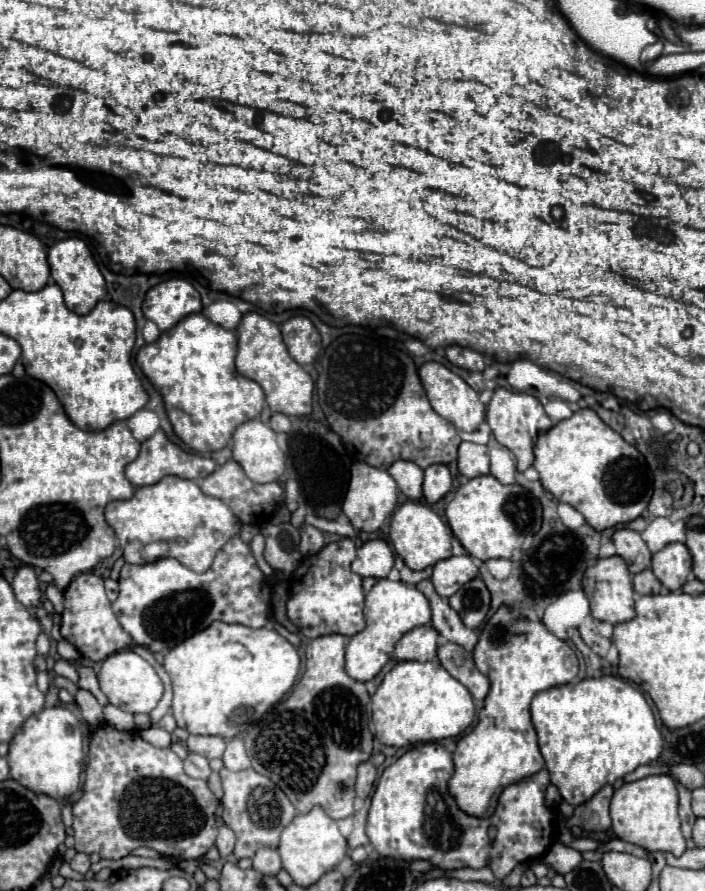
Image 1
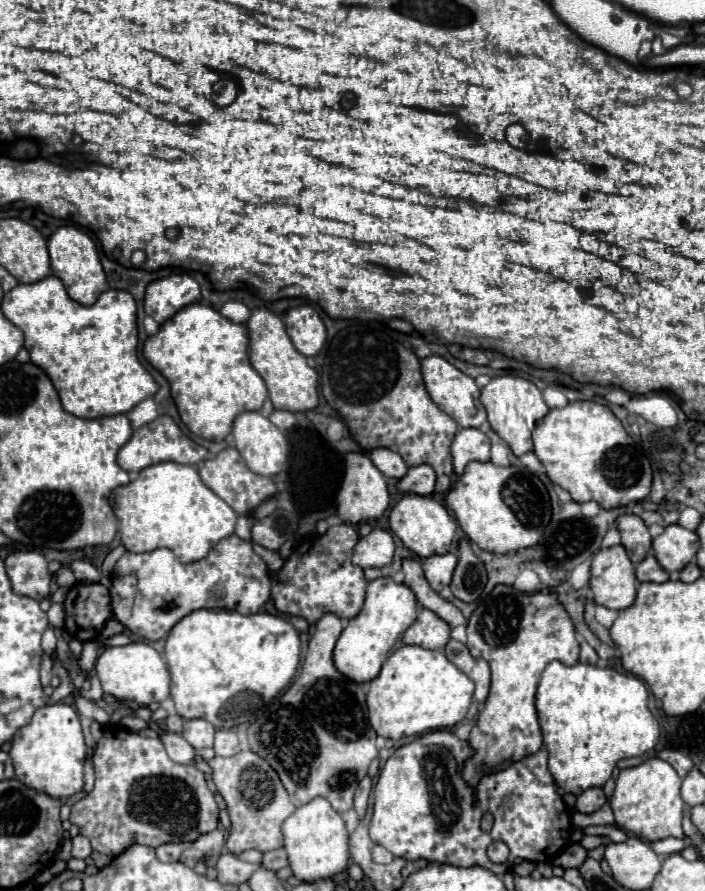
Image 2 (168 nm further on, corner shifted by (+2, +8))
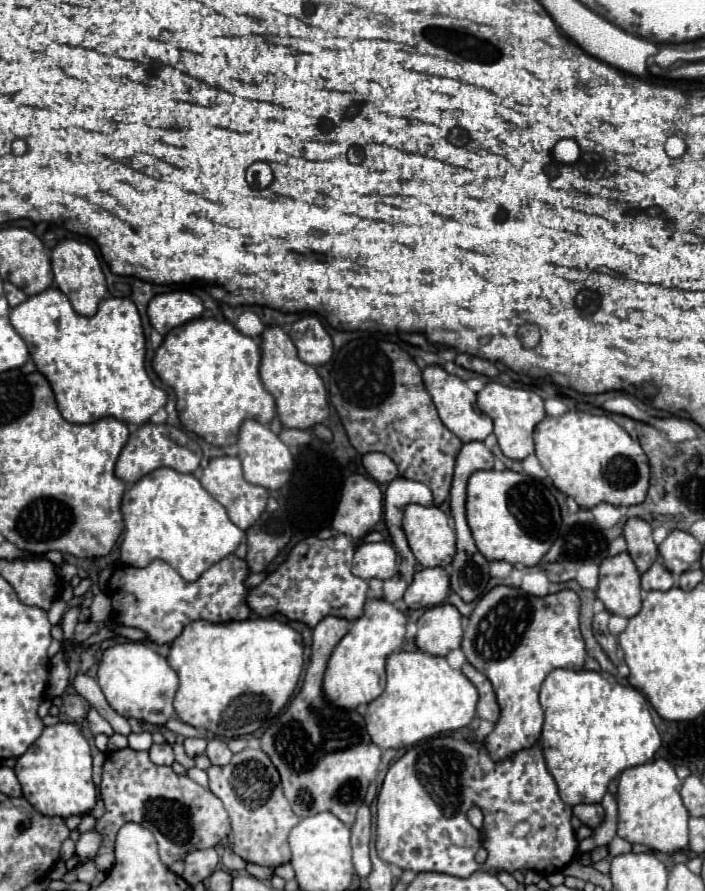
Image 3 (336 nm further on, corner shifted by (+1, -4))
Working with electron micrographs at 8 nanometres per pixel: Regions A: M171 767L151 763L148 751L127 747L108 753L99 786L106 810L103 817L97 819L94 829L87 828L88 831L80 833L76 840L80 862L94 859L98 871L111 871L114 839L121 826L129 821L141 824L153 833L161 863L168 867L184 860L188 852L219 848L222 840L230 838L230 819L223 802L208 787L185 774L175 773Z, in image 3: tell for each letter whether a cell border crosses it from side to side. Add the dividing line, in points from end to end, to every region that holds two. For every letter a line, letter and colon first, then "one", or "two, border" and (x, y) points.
A: two, border (94, 829), (101, 836), (100, 845), (94, 858)

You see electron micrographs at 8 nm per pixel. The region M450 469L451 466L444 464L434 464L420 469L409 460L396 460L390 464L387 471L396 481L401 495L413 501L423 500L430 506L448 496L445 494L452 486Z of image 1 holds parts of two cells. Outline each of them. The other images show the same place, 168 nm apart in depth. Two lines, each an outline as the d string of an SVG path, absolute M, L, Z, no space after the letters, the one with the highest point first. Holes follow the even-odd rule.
M396 460L387 468L388 474L396 481L397 489L413 501L423 499L423 469L409 462L409 460Z
M434 464L423 469L423 502L427 505L436 504L443 498L450 486L452 486L452 476L450 476L451 466L444 464Z

